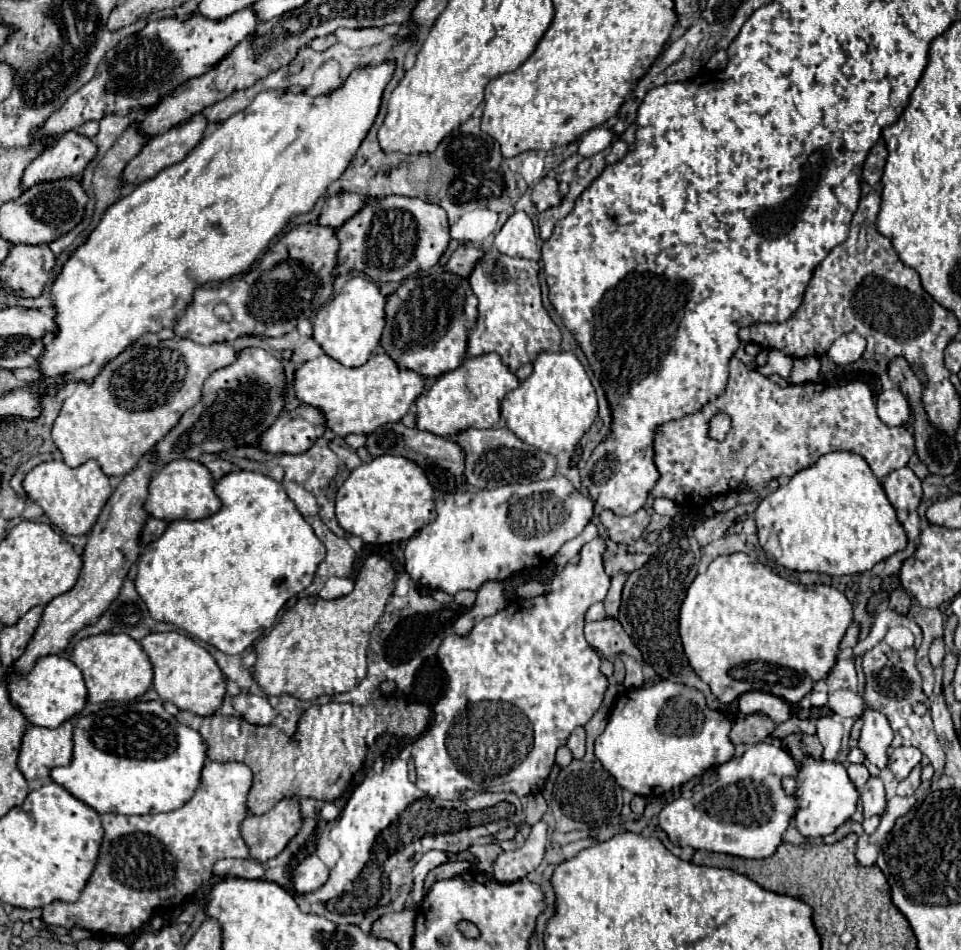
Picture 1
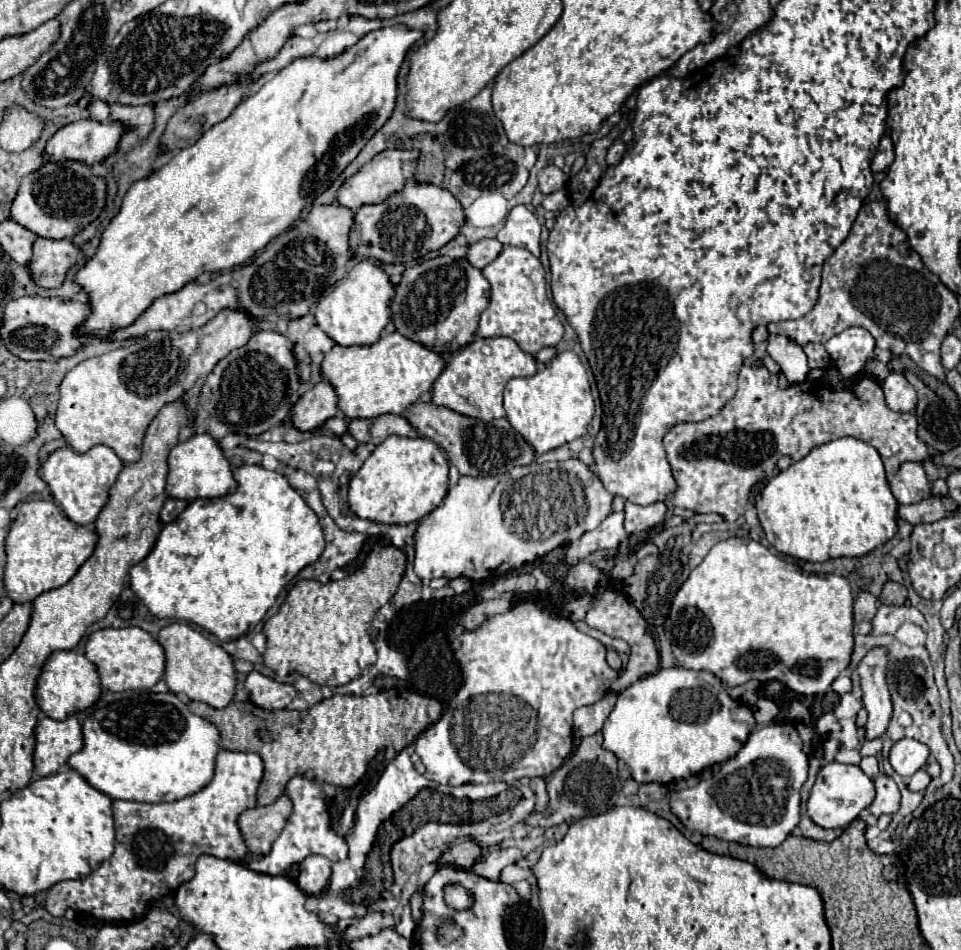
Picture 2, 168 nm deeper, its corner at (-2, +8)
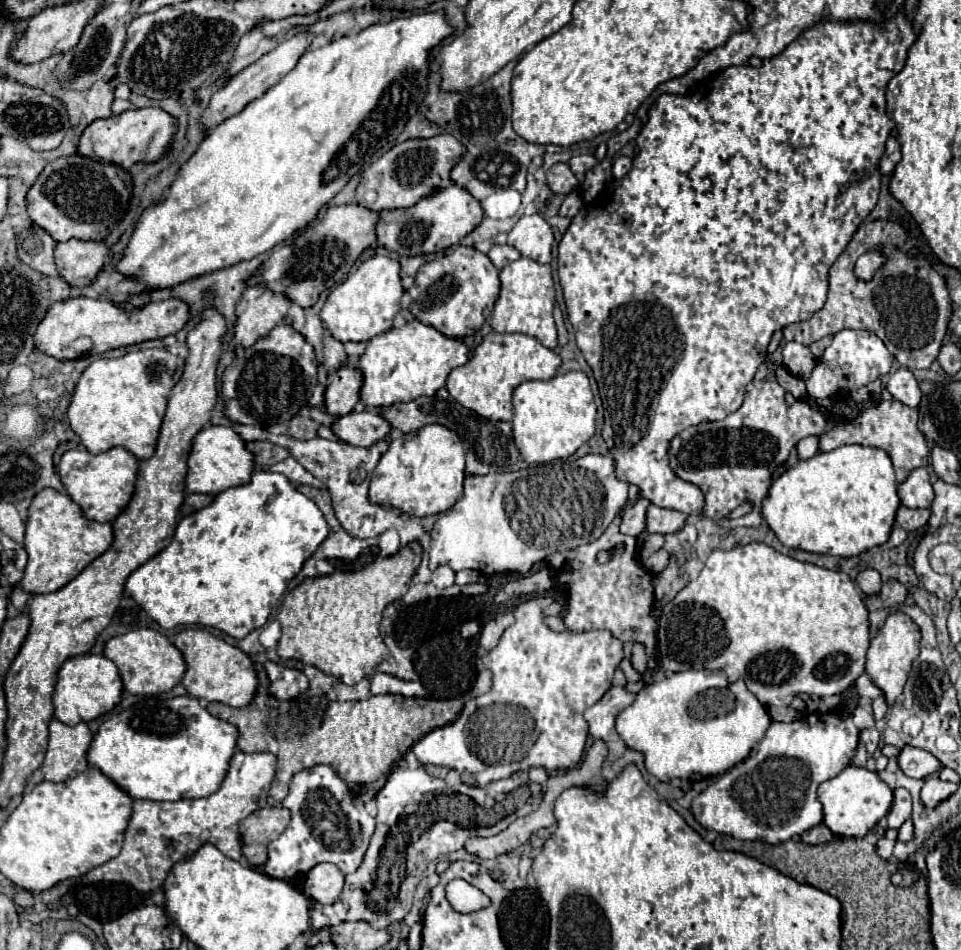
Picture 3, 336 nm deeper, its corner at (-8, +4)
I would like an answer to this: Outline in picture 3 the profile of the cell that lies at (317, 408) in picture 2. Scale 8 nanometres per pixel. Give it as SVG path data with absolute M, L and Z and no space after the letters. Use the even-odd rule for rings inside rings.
M341 366L339 370L331 372L327 378L327 390L325 390L325 408L333 416L349 414L355 404L361 400L359 390L363 386L363 376L357 368Z

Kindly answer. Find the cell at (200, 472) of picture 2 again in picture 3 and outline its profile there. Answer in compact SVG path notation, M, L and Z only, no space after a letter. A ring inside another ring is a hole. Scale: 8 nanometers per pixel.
M207 426L193 440L189 456L187 490L197 494L219 494L231 486L247 484L251 480L253 468L253 454L245 448L245 442L231 426Z

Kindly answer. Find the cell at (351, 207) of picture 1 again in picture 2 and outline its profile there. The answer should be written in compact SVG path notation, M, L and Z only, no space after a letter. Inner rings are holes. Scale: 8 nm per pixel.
M385 150L367 162L355 176L347 178L337 192L337 202L349 210L357 210L363 204L383 202L389 194L401 190L411 178L417 162L417 150Z

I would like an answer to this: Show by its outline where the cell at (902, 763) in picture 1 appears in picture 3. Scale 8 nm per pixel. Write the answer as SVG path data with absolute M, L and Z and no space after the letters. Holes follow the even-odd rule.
M905 746L899 754L899 768L909 778L927 778L941 768L941 762L927 750Z

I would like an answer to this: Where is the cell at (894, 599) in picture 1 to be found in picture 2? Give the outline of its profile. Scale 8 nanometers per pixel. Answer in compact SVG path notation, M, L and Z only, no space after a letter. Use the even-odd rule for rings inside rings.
M887 582L883 586L883 592L881 592L881 598L879 598L881 604L891 604L891 606L903 606L907 602L907 588L903 584L897 584L897 582Z

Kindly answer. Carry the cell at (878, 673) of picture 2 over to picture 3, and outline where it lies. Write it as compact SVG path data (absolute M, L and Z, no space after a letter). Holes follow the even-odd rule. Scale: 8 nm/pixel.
M891 610L883 626L871 638L871 646L867 650L867 674L871 674L871 678L875 678L879 686L883 686L883 696L887 704L893 704L893 700L903 692L911 664L919 656L919 642L921 642L919 626L899 610Z

